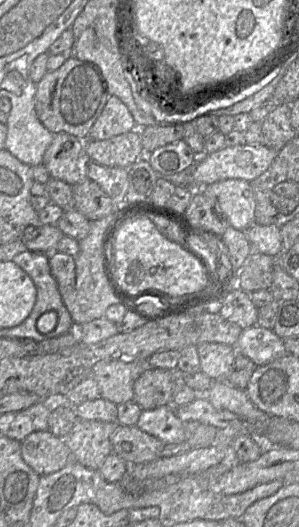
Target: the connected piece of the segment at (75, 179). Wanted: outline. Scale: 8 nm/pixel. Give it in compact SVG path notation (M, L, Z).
M67 133L54 134L43 157L43 165L51 178L71 186L87 180L89 162L85 141Z

